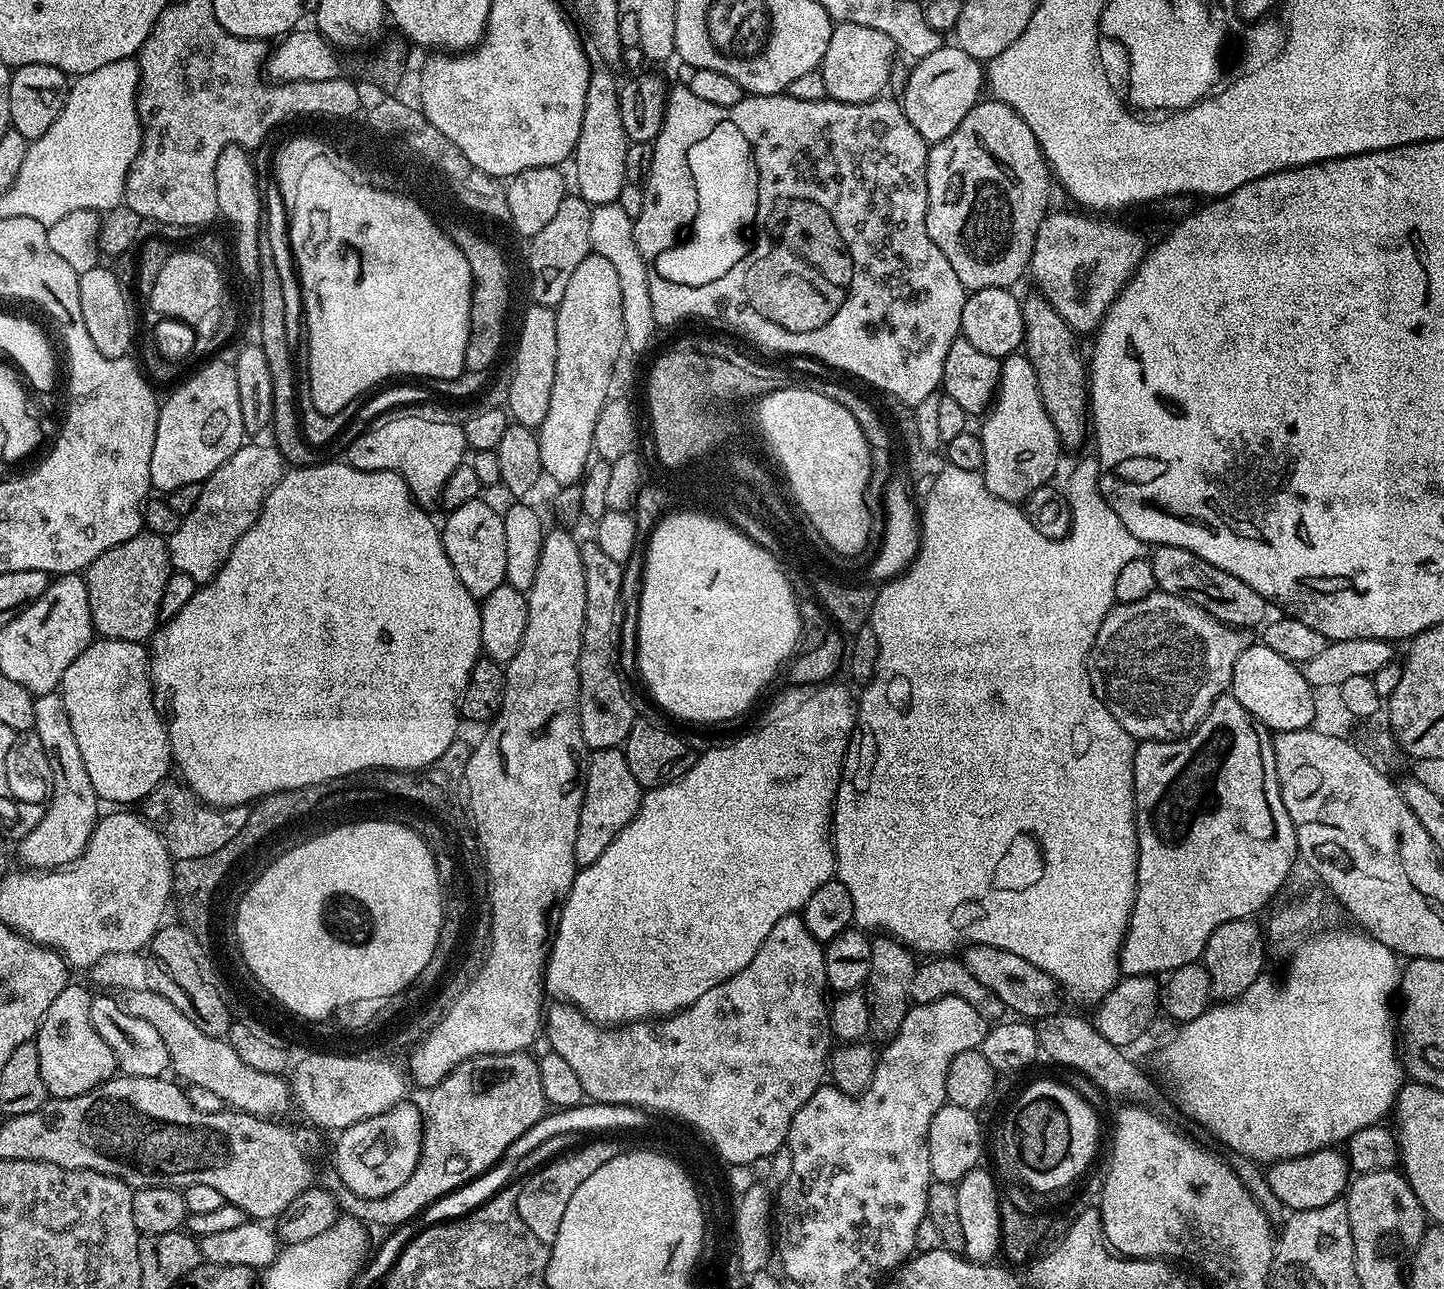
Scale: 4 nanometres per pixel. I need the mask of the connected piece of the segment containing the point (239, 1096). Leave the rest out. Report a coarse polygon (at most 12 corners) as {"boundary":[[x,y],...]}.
{"boundary":[[125,991],[123,1008],[154,1026],[169,1063],[235,1111],[282,1118],[289,1081],[246,1065],[168,998]]}

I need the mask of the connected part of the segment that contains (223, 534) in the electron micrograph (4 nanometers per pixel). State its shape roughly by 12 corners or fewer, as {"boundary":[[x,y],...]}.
{"boundary":[[245,442],[200,485],[168,563],[213,580],[286,471]]}

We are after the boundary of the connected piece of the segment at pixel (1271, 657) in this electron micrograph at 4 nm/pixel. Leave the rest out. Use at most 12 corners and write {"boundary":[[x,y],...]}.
{"boundary":[[1259,642],[1234,662],[1230,694],[1273,733],[1313,727],[1303,671]]}

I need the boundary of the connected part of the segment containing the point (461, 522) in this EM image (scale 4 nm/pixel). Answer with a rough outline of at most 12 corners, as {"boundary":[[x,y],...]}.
{"boundary":[[486,500],[440,528],[458,582],[478,602],[506,582],[504,518]]}

